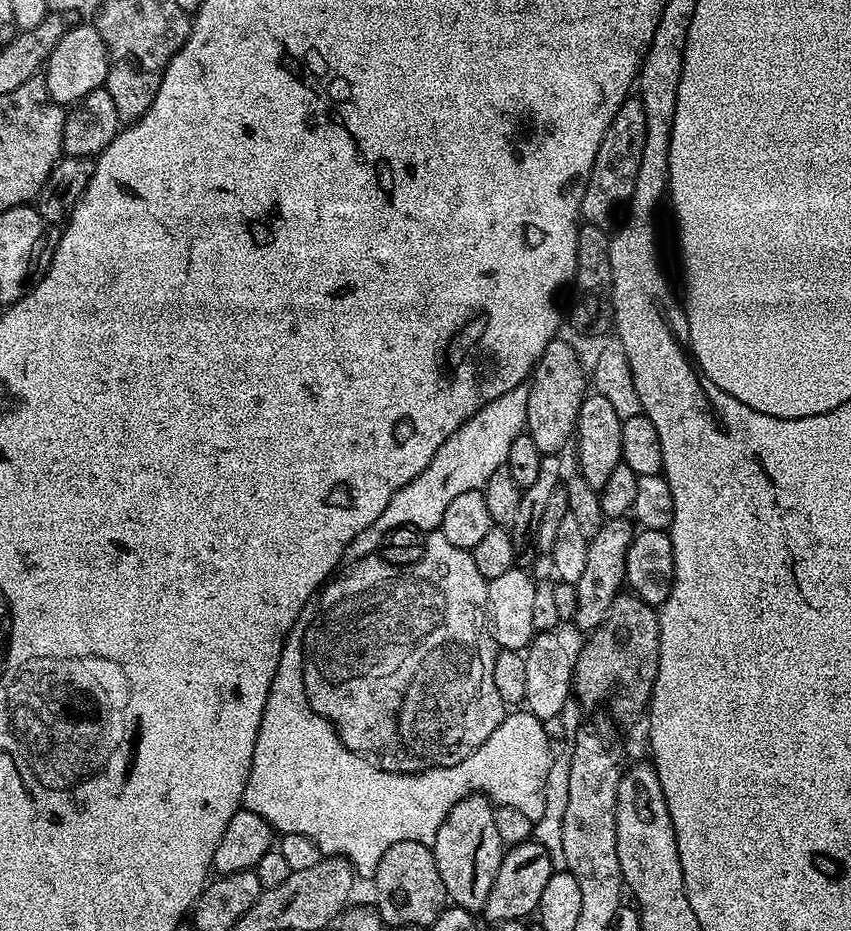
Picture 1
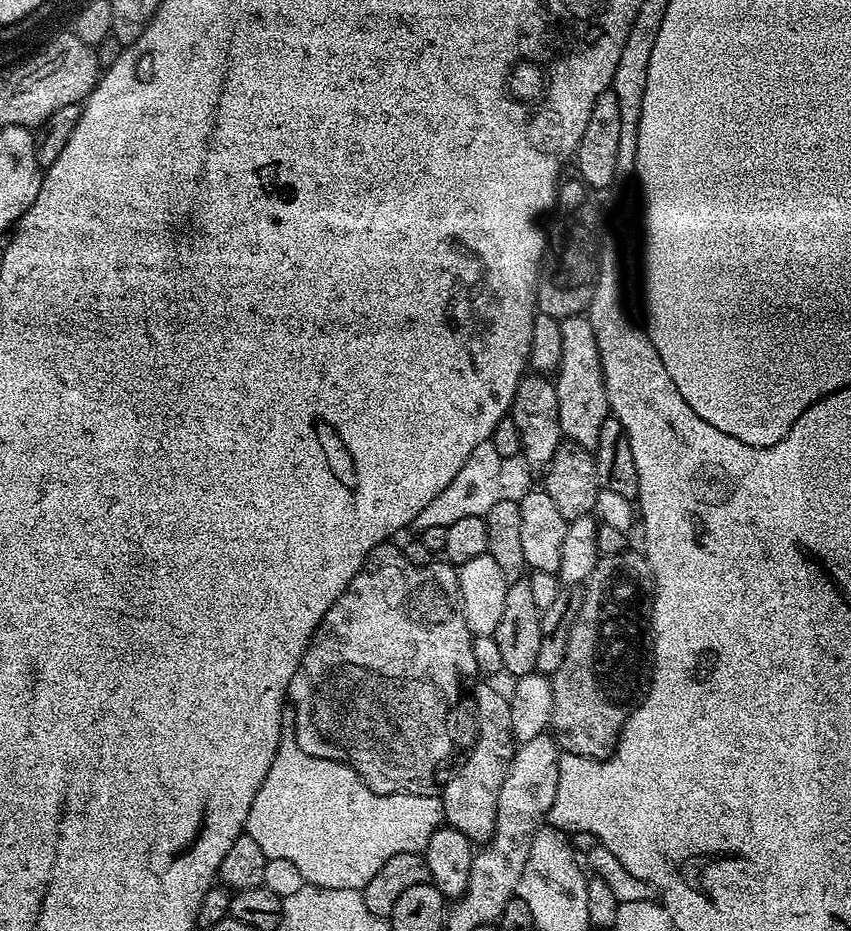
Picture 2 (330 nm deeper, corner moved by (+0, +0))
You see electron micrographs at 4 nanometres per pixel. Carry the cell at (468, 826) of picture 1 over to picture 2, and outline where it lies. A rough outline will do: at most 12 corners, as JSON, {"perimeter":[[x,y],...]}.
{"perimeter":[[476,688],[476,745],[442,784],[444,819],[494,834],[518,743],[509,697]]}

